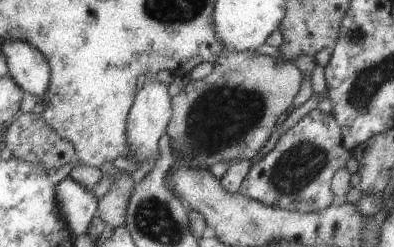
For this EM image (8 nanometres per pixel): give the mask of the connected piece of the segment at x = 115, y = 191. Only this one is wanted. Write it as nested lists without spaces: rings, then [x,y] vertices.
[[[105,161],[98,168],[113,181],[113,184],[109,191],[97,200],[96,216],[101,219],[102,224],[110,227],[123,226],[125,209],[133,192],[134,182],[130,175],[115,167],[113,161]]]

